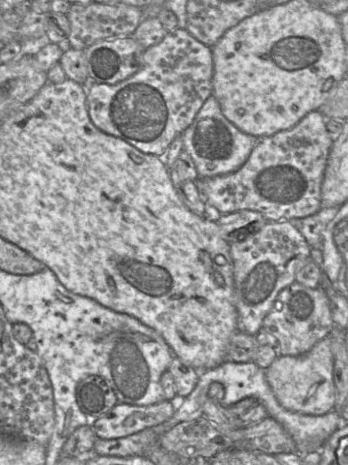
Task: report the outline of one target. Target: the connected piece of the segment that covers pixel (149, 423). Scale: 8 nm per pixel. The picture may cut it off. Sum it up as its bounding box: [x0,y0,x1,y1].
[92,400,174,438]

